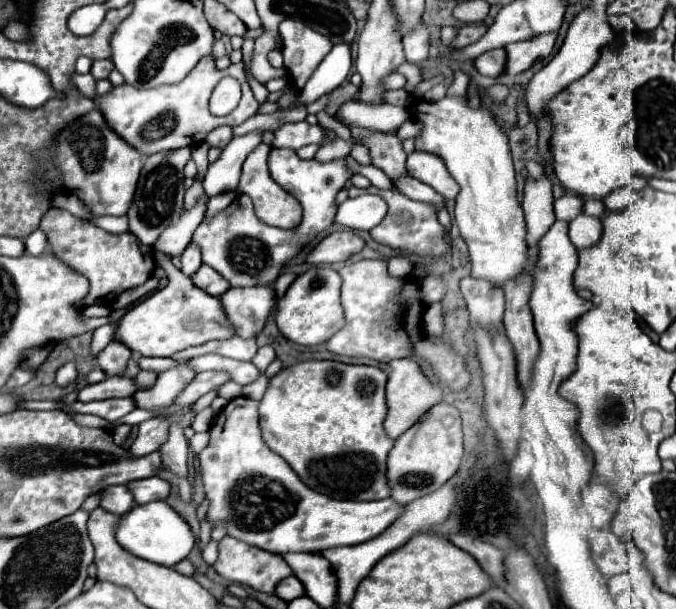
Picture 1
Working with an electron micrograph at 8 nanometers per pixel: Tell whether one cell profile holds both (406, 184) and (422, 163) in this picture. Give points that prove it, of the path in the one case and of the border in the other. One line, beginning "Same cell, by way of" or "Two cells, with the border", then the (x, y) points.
Two cells, with the border (408, 174), (434, 188), (438, 194), (445, 198), (447, 203)

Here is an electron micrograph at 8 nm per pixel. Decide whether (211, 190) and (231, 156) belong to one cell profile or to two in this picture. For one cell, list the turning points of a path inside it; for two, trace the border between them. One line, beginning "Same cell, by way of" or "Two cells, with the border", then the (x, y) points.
Same cell, by way of (220, 172)

